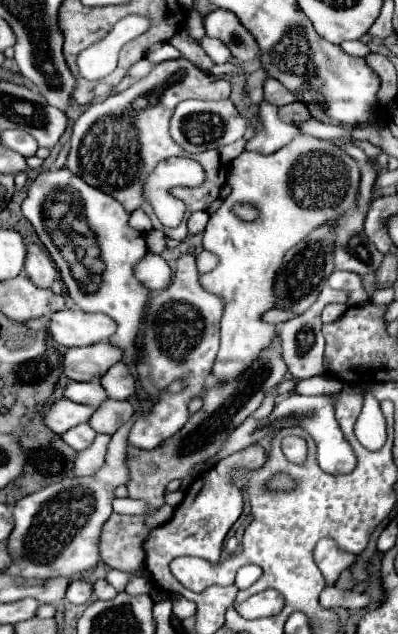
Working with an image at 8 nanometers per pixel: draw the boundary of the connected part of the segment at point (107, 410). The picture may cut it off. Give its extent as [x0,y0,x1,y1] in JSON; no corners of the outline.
[89,400,133,434]

